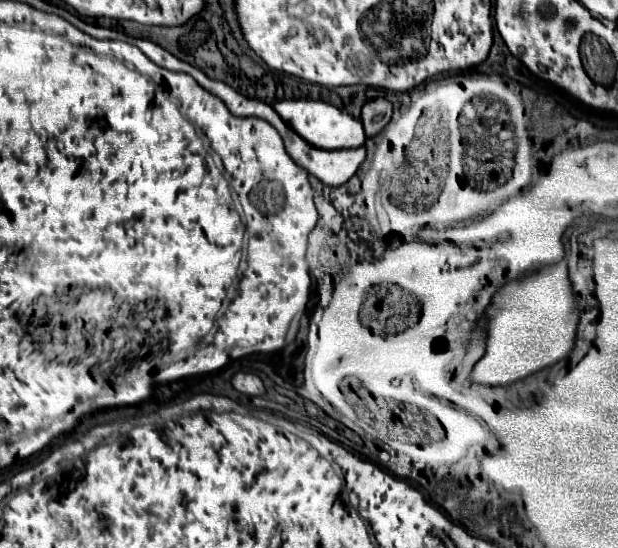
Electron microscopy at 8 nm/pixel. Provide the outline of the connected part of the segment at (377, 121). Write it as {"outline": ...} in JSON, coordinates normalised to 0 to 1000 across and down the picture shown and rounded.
{"outline":[[[613,177],[613,181],[594,184],[584,199],[584,224],[587,224],[591,246],[594,250],[610,246],[629,224],[633,206],[636,206],[636,192],[626,181]]]}

